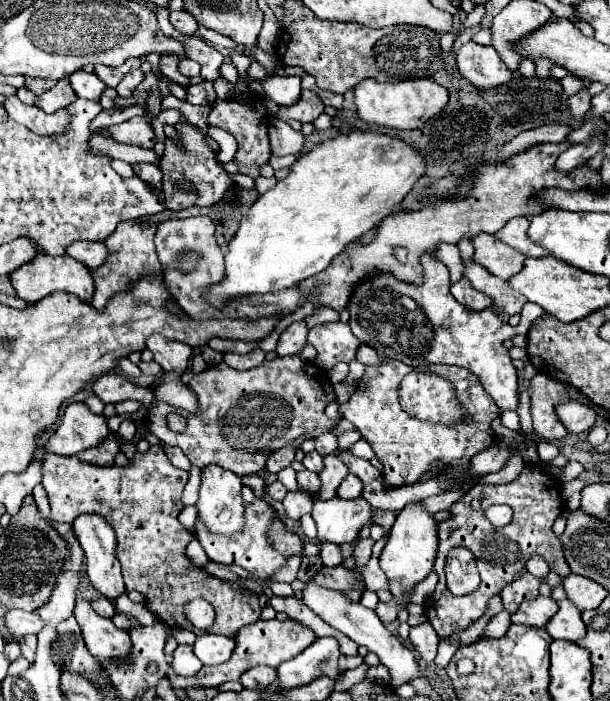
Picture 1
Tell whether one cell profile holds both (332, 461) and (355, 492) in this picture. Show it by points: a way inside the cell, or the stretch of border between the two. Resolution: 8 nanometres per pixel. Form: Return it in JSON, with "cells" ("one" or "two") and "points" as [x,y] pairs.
{"cells":"two","points":[[337,497],[337,488],[345,479],[345,476],[347,476],[347,474],[350,473]]}

